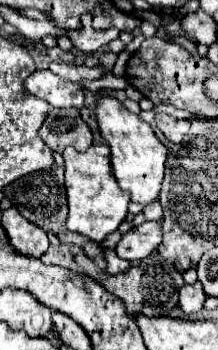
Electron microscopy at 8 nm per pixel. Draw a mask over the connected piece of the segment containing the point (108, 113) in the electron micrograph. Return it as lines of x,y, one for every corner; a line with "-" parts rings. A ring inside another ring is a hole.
104,94
96,100
94,114
96,114
96,122
100,126
100,134
106,140
106,144
110,146
112,172
114,172
120,188
124,188
134,202
148,204
148,202
156,200
160,186
162,186
162,178
164,178
164,164
166,164
168,150
158,140
152,126
146,124
144,120
140,120
138,114
132,114
130,110
126,110
118,98
108,96
108,94

